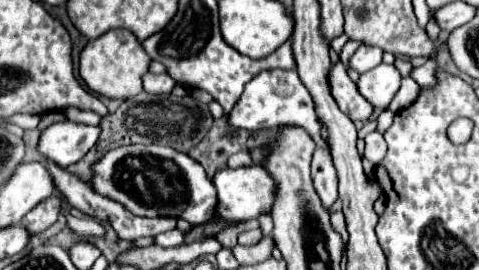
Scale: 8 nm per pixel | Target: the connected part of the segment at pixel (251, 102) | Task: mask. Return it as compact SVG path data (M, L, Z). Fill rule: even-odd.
M269 69L269 71L257 73L245 85L241 99L227 115L227 125L233 131L237 131L237 129L257 131L257 129L271 129L277 125L301 125L311 133L317 147L323 147L329 151L327 141L321 137L321 123L315 115L313 99L309 95L309 91L305 89L305 85L301 85L301 79L297 77L295 69L287 69L287 71L285 69Z

